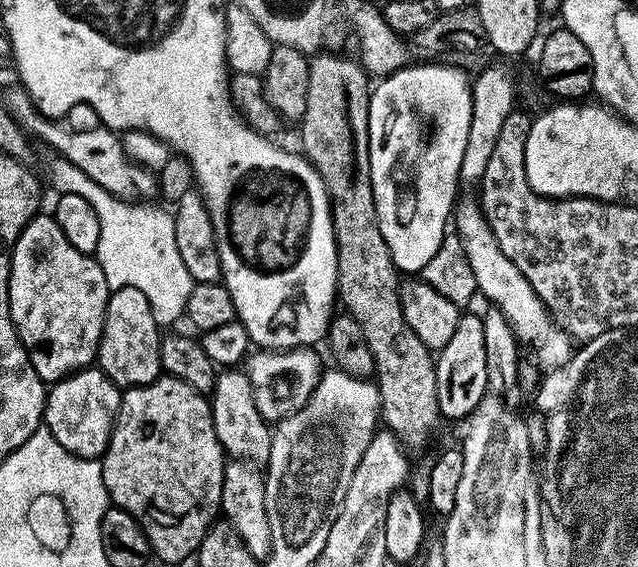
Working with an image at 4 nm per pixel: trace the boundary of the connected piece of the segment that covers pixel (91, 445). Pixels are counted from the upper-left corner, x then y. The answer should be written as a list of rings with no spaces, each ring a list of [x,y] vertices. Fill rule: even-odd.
[[[87,367],[53,382],[46,395],[45,428],[52,431],[56,443],[77,457],[101,458],[105,453],[110,434],[114,432],[114,420],[122,402],[123,390],[113,385],[97,367]]]

